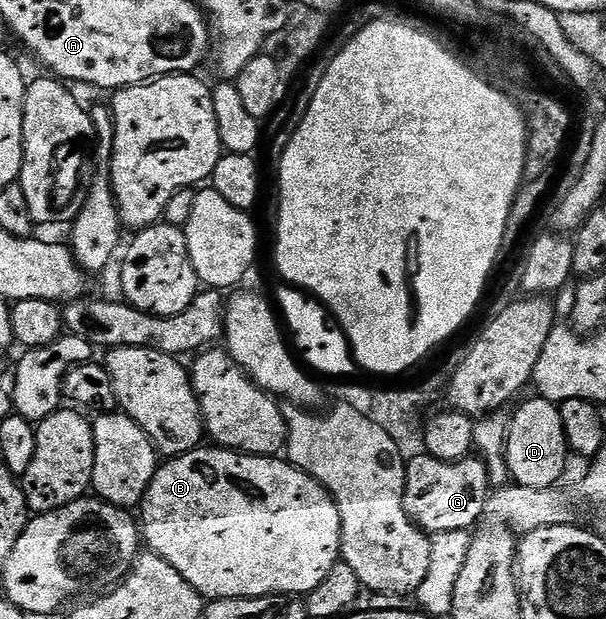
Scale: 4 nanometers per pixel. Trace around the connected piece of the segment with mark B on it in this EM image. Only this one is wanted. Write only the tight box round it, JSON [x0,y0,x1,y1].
[141,445,341,601]

